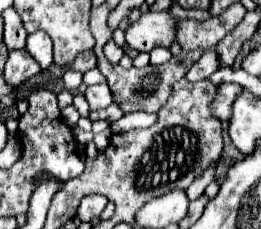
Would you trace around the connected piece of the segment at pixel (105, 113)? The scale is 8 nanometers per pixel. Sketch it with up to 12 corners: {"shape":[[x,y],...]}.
{"shape":[[115,104],[89,112],[89,120],[107,120],[115,122],[123,114],[119,114],[119,106]]}

